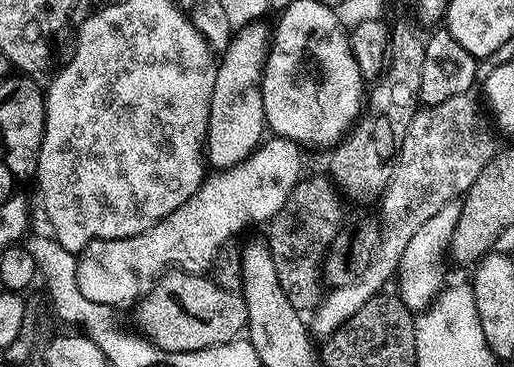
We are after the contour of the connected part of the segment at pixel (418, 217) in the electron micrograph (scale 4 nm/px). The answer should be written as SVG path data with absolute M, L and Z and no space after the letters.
M456 95L452 99L444 99L444 103L419 108L412 123L408 123L408 131L404 135L402 146L398 148L398 155L392 162L390 182L386 184L386 188L380 194L382 242L378 244L376 255L372 255L366 270L356 280L347 285L331 288L325 294L322 304L316 310L319 338L325 339L335 333L344 323L348 323L348 319L352 319L352 315L356 315L356 311L360 311L360 307L364 307L364 303L368 303L368 299L372 299L377 293L381 293L387 288L386 280L397 271L402 256L408 253L412 235L416 235L416 231L420 231L420 227L424 223L428 223L428 219L432 219L432 215L439 213L449 201L465 195L472 187L472 183L476 183L480 171L484 171L486 164L494 158L496 152L495 130L488 120L487 114L485 112L482 114L478 110L478 105L472 98L473 96L470 95Z

